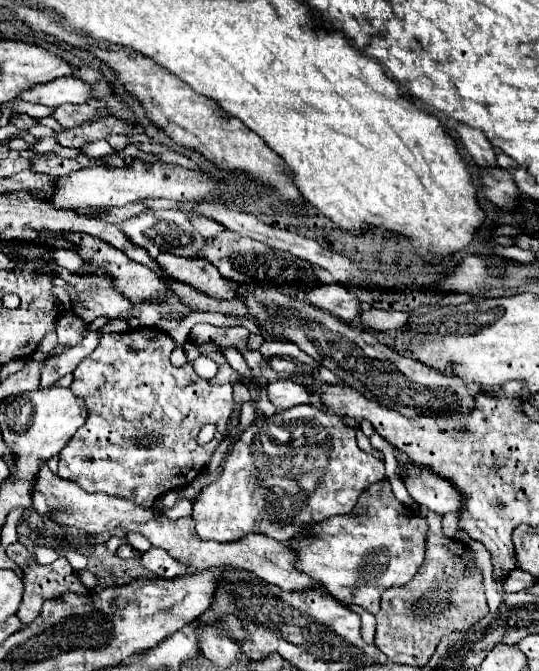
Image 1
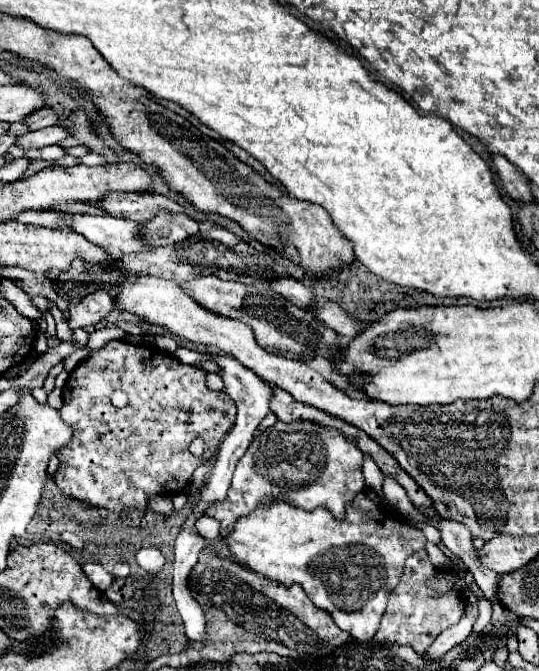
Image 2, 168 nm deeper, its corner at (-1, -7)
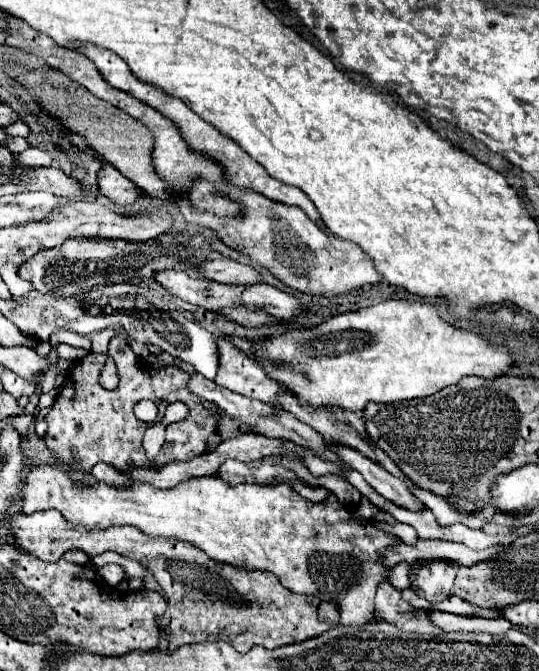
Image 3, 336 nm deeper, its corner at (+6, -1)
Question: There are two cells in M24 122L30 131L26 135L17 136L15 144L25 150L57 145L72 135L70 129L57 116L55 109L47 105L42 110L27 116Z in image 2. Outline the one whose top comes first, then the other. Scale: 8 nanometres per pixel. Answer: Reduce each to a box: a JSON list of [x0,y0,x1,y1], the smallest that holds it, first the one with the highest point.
[[24,105,62,131],[15,123,71,150]]

